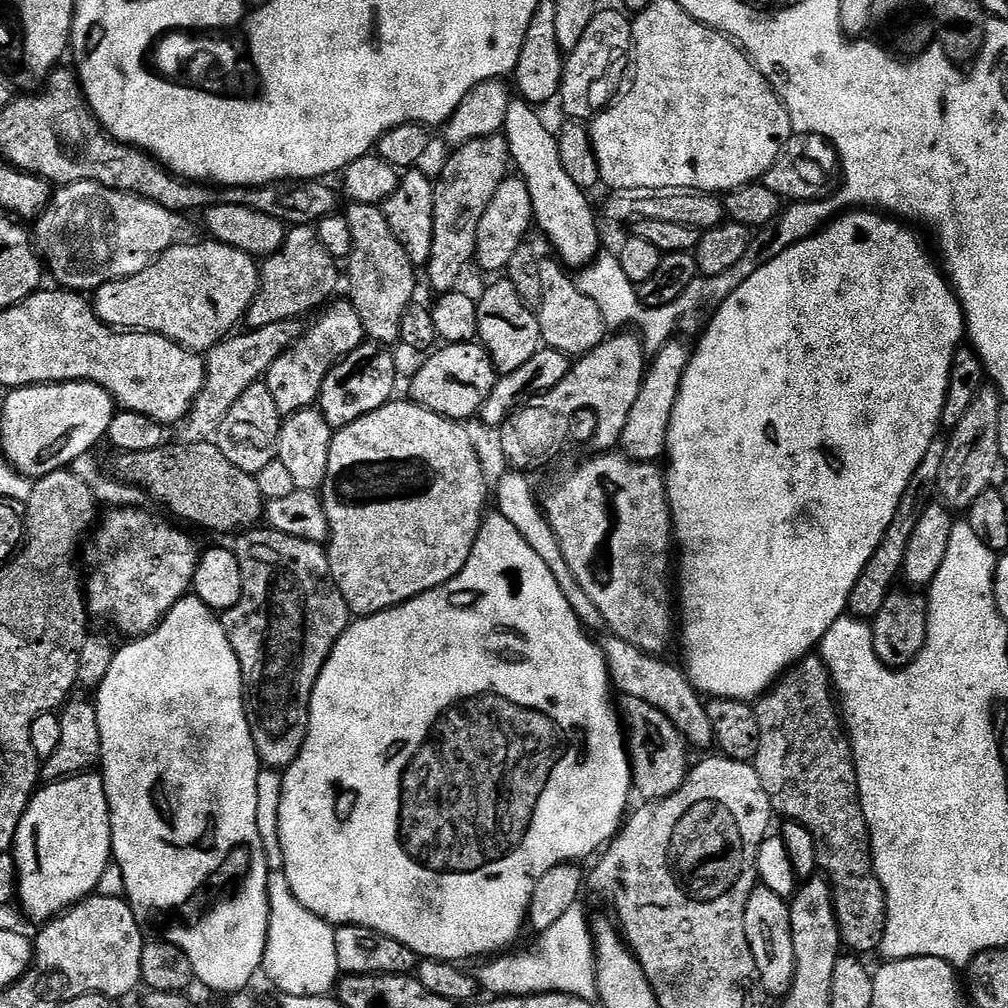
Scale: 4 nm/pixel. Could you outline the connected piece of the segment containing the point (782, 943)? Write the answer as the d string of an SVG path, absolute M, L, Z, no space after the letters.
M758 886L746 902L746 938L754 954L754 966L758 966L760 984L769 997L788 995L794 978L794 934L790 934L789 901L774 894L774 890Z

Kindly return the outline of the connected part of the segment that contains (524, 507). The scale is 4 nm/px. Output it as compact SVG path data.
M520 472L509 473L501 478L497 486L495 483L495 507L502 514L502 518L507 518L518 530L518 534L522 534L522 538L526 538L526 542L530 542L534 554L538 554L538 558L542 558L542 562L546 562L546 566L550 566L550 574L554 574L558 586L562 586L562 594L566 594L566 602L570 602L574 614L581 618L598 617L598 606L594 606L594 602L590 602L590 598L586 598L586 590L582 590L582 586L578 586L574 574L570 574L570 566L566 566L566 558L562 558L562 550L558 546L552 527L549 526L543 511L538 507L537 501L536 504L532 501L532 486L527 481L528 478Z

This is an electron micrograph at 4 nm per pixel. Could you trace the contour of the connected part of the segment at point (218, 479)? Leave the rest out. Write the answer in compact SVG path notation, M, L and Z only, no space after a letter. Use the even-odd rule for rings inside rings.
M183 442L165 443L162 448L154 450L142 450L142 454L133 452L119 453L115 458L115 475L126 484L132 484L135 488L141 488L149 501L157 500L168 513L177 521L185 525L193 524L196 528L205 528L208 532L232 532L240 534L245 530L252 530L261 523L264 515L264 496L258 490L258 482L255 475L250 472L238 470L226 454L222 454L220 447L214 442L207 444L185 444Z

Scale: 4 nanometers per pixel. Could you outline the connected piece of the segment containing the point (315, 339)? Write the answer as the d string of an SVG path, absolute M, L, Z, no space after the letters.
M333 299L316 318L309 328L307 325L303 329L300 339L293 342L268 371L266 383L270 386L270 394L281 417L287 418L304 408L313 407L319 401L326 374L330 374L332 367L342 358L346 358L346 354L358 350L358 346L365 343L364 328L356 319L351 300Z

